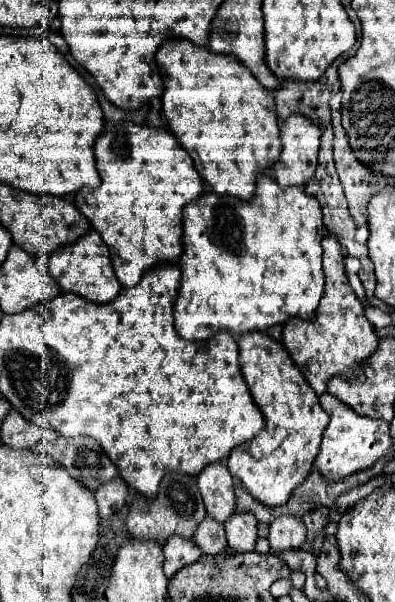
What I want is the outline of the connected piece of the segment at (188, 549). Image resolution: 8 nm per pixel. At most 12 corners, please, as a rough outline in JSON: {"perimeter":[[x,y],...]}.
{"perimeter":[[171,537],[163,545],[163,571],[169,579],[197,561],[203,551],[193,541]]}

